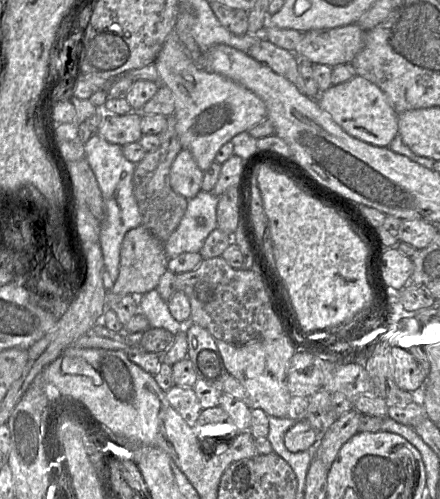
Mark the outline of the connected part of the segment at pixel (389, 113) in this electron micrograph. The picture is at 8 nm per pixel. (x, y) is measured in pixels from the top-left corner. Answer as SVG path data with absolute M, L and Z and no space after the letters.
M354 76L349 81L331 86L316 98L319 107L330 114L347 134L363 142L377 147L388 147L398 133L398 114L390 105L383 91L364 77Z

